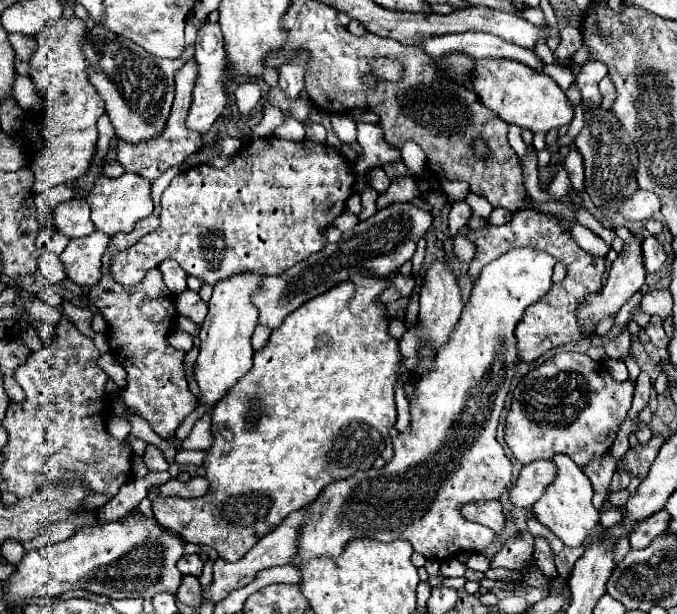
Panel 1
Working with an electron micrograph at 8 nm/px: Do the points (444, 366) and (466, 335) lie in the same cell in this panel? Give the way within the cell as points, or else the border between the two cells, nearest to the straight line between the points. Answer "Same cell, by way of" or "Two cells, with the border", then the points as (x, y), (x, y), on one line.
Same cell, by way of (465, 350)

